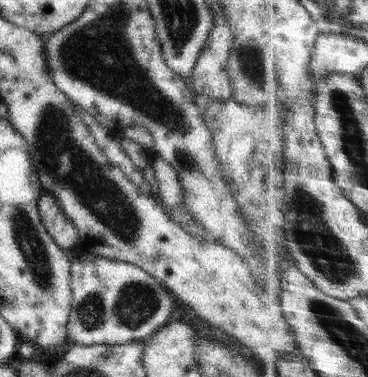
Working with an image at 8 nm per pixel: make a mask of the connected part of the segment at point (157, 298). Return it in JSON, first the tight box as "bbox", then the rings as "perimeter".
{"bbox":[67,250,174,346],"perimeter":[[[87,250],[70,258],[72,309],[67,333],[71,343],[118,346],[146,340],[171,321],[174,299],[166,288],[143,268],[112,261]]]}

